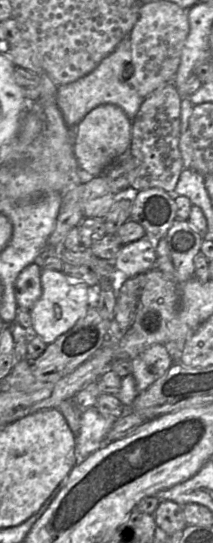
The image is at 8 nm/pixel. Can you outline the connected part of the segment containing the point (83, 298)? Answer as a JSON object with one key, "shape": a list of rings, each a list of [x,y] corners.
{"shape":[[[42,270],[42,295],[30,310],[32,332],[46,344],[54,342],[70,330],[91,306],[91,288],[82,281],[73,281],[60,271]]]}

